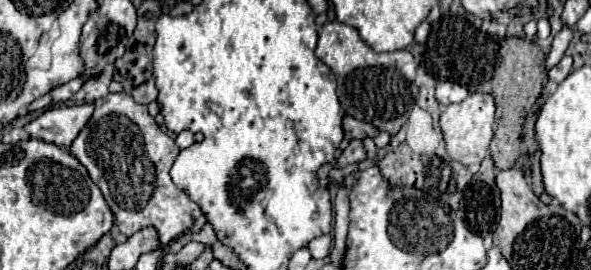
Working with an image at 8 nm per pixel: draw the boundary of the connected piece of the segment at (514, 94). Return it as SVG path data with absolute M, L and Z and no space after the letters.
M504 39L500 45L502 63L490 79L492 95L496 99L496 131L490 143L490 155L496 163L496 169L512 169L520 157L520 135L526 119L526 107L530 109L536 99L542 95L544 75L546 75L546 53L532 41L524 39Z

